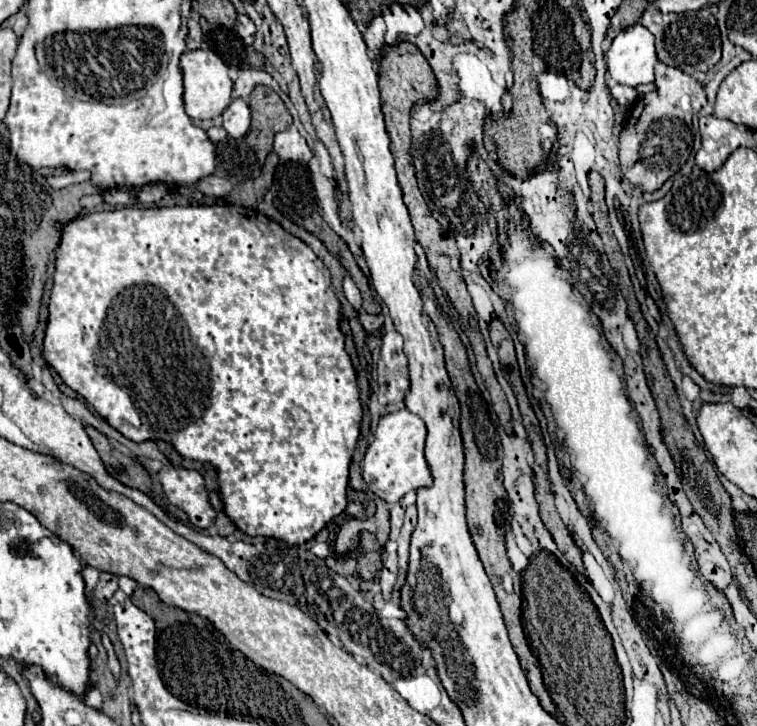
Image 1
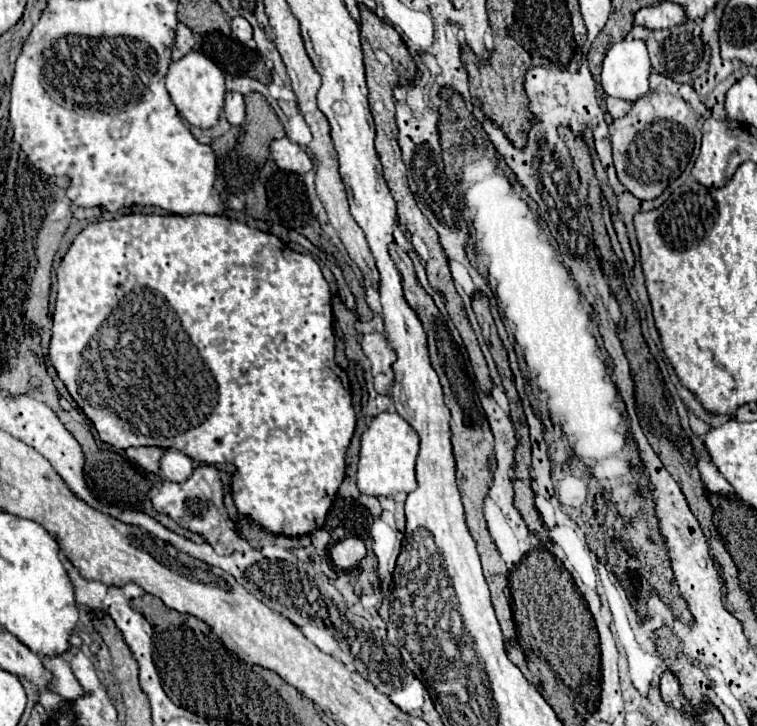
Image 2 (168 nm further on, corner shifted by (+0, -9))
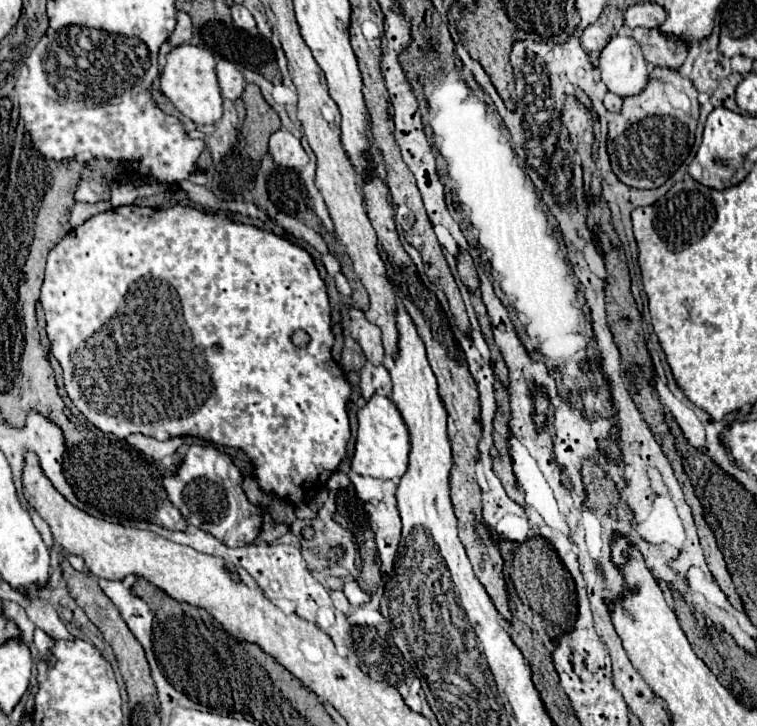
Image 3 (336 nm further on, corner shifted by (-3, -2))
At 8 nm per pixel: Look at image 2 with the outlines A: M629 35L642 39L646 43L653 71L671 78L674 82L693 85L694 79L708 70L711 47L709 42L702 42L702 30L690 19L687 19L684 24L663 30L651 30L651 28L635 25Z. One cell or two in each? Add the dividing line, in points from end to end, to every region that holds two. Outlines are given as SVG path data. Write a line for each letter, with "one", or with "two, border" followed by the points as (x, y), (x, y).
A: one

